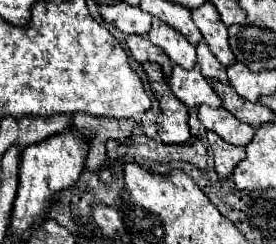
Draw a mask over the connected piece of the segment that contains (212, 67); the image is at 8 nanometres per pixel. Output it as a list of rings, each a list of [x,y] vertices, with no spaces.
[[[201,39],[197,45],[197,63],[201,65],[201,71],[207,79],[219,79],[223,83],[227,83],[227,73],[225,67],[215,59],[215,55],[209,51],[209,45]]]

